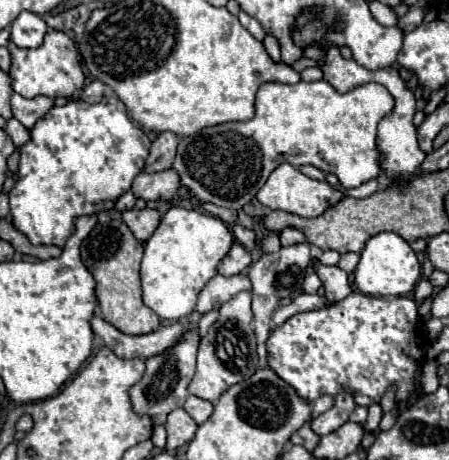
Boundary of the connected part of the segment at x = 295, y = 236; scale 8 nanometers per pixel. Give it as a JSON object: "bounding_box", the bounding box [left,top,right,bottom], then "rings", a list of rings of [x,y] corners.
{"bounding_box":[279,228,305,246],"rings":[[[285,228],[279,232],[279,240],[283,246],[291,246],[291,244],[299,244],[299,242],[305,242],[305,236],[295,230],[295,228]]]}

